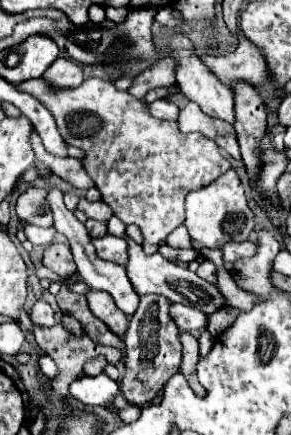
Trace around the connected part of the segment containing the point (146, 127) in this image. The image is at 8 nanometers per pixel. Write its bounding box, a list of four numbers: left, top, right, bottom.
[18,77,230,253]

